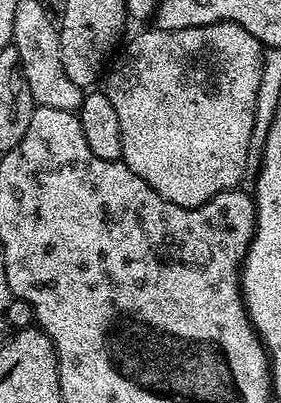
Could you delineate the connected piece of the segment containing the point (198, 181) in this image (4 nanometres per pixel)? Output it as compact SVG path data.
M215 22L209 26L195 26L194 28L182 28L181 30L157 30L149 28L145 34L136 34L128 42L124 51L119 51L120 59L111 63L110 69L102 78L102 93L114 104L118 112L118 125L122 127L122 152L121 159L129 168L158 196L170 200L170 204L179 206L201 206L206 204L214 196L218 196L227 190L237 189L240 182L246 177L246 156L248 155L248 141L250 132L254 132L254 112L256 111L256 93L258 92L258 80L262 80L262 64L264 63L265 47L246 28L242 28L237 22Z

